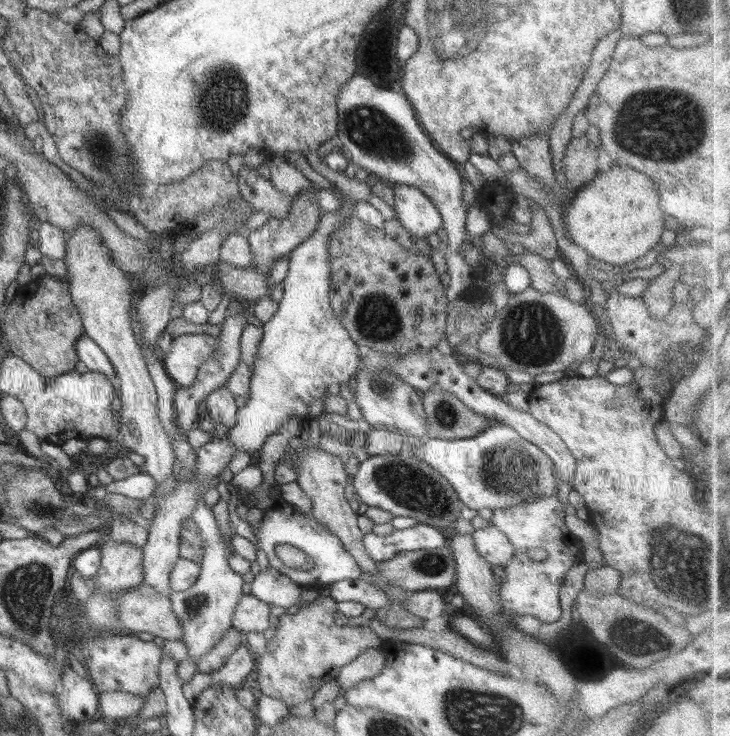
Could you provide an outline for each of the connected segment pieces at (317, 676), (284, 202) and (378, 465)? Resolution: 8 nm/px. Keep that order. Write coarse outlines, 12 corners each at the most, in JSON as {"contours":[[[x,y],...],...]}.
{"contours":[[[324,591],[279,616],[257,663],[264,695],[288,707],[386,642],[336,625]],[[242,166],[236,177],[242,198],[254,211],[286,219],[295,198],[270,179]],[[407,453],[362,457],[363,503],[448,526],[463,502]]]}

